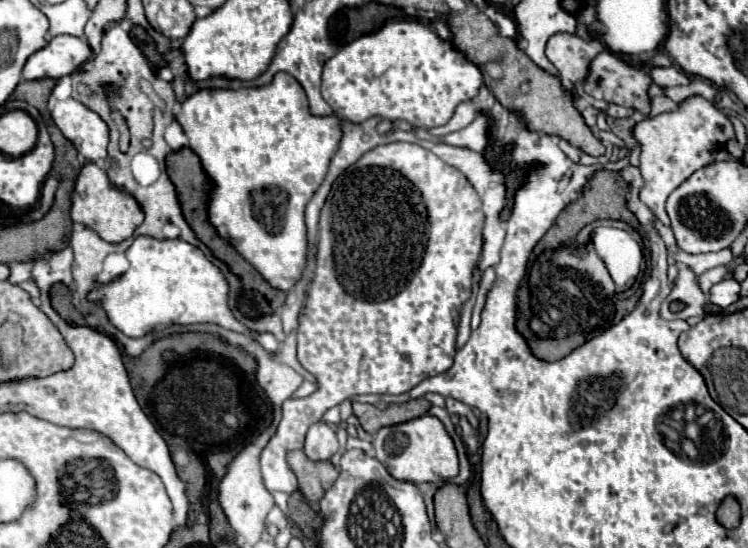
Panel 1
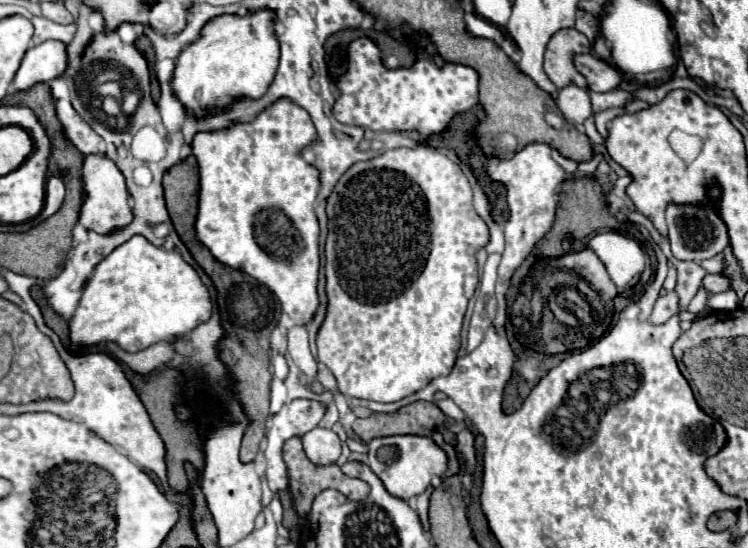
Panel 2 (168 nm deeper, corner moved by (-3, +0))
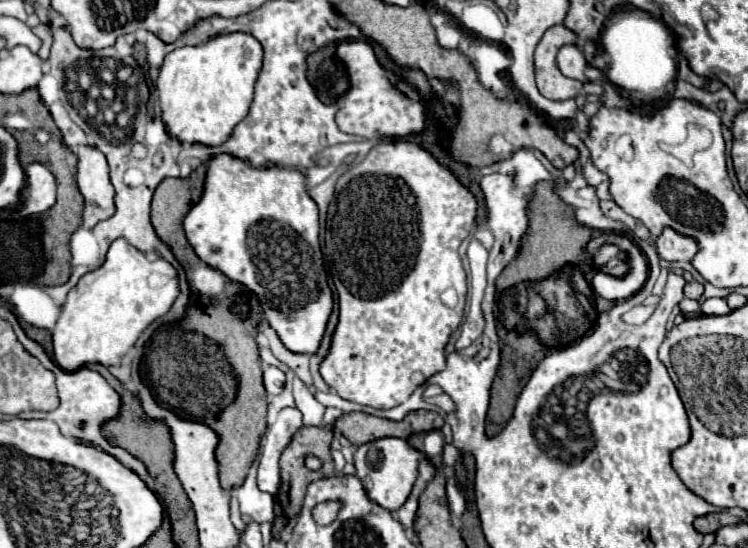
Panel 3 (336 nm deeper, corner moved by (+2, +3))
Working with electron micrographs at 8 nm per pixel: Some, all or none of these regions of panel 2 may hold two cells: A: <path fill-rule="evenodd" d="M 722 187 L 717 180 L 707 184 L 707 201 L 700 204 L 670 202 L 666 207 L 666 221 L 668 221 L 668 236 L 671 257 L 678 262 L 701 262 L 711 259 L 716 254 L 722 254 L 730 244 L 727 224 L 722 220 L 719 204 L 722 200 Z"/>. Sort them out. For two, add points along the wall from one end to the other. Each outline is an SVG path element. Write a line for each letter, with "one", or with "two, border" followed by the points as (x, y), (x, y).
A: one

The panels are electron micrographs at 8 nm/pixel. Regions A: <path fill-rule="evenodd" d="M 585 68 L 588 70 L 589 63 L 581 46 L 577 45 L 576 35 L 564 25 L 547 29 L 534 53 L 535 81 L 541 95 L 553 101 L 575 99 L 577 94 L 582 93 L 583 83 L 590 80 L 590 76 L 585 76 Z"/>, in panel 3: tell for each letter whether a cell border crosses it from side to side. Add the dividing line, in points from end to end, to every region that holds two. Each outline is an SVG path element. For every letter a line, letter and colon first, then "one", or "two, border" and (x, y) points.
A: two, border (576, 42), (566, 43), (556, 53), (555, 63), (565, 75), (578, 79), (582, 83)

